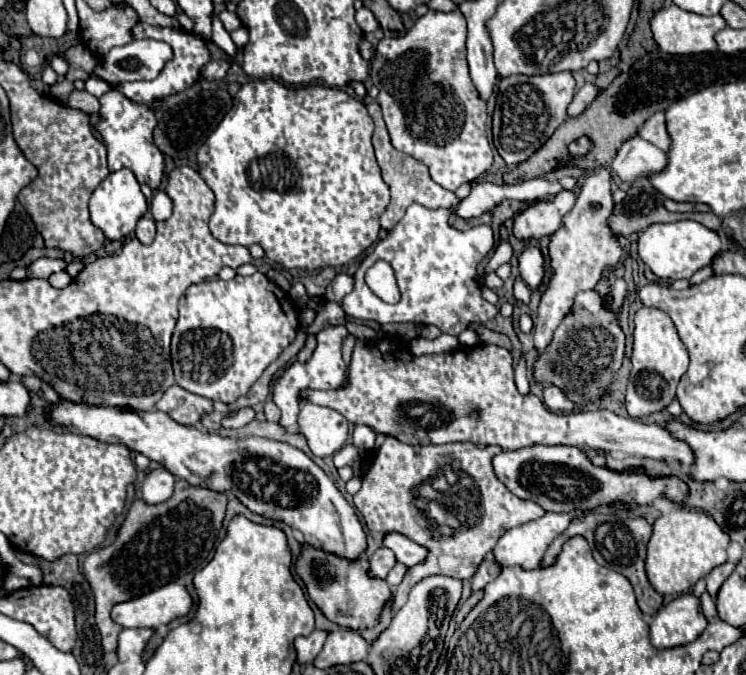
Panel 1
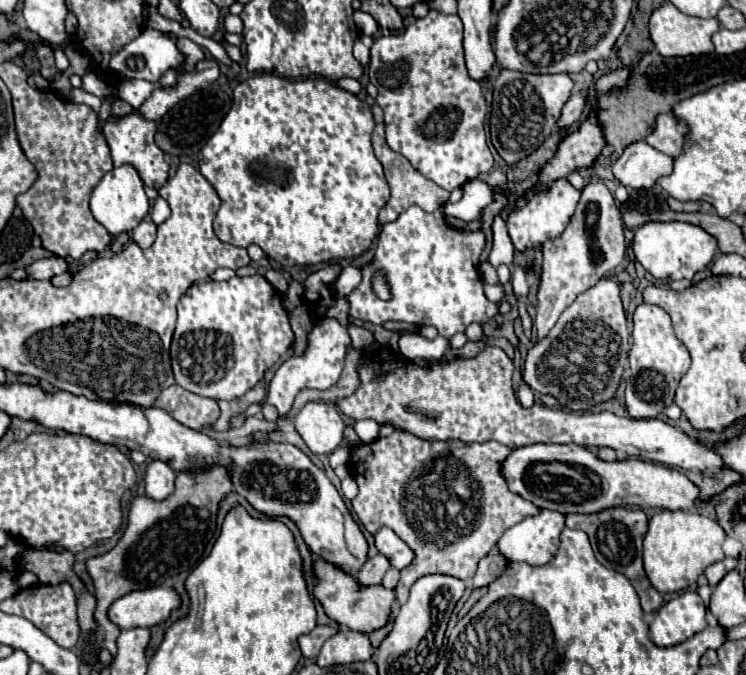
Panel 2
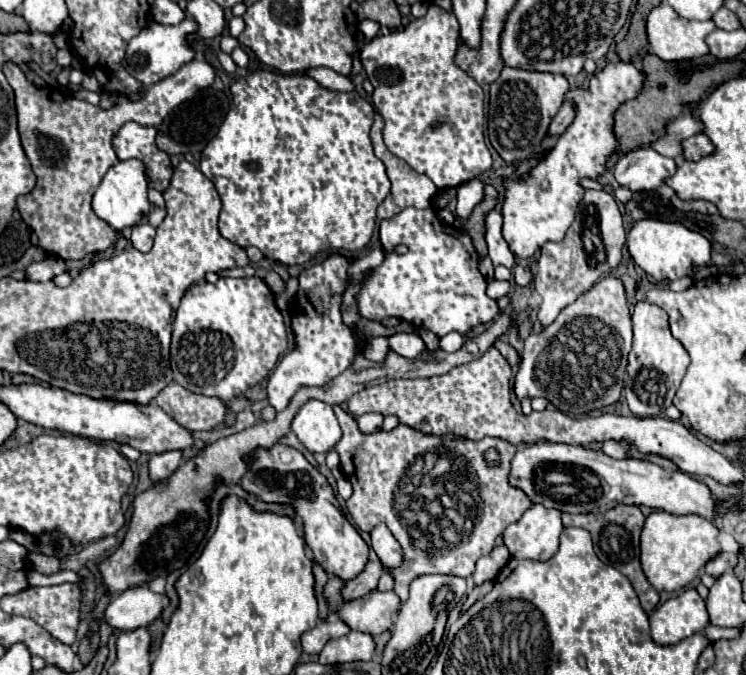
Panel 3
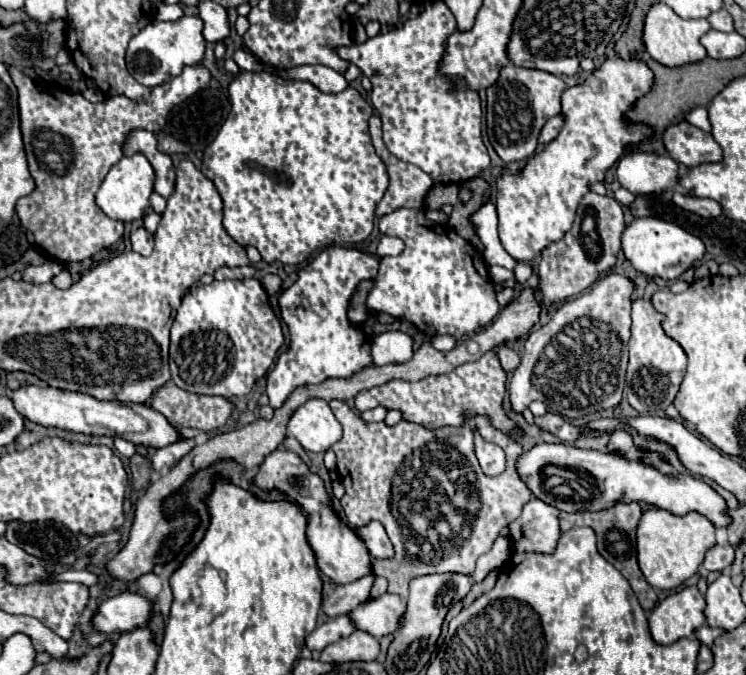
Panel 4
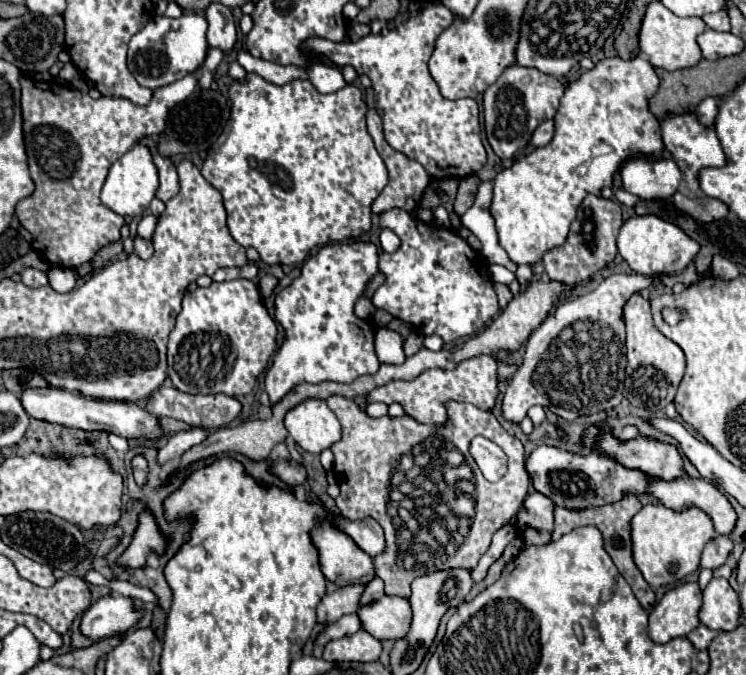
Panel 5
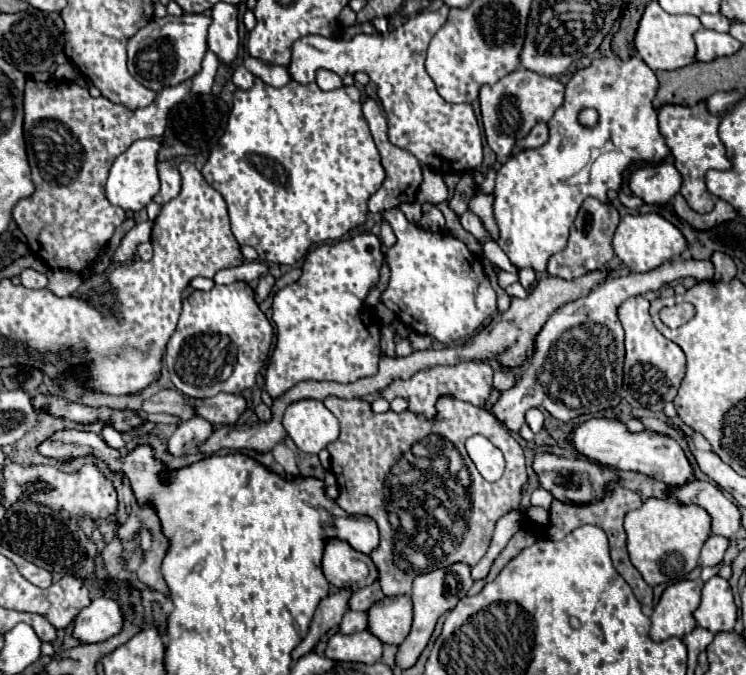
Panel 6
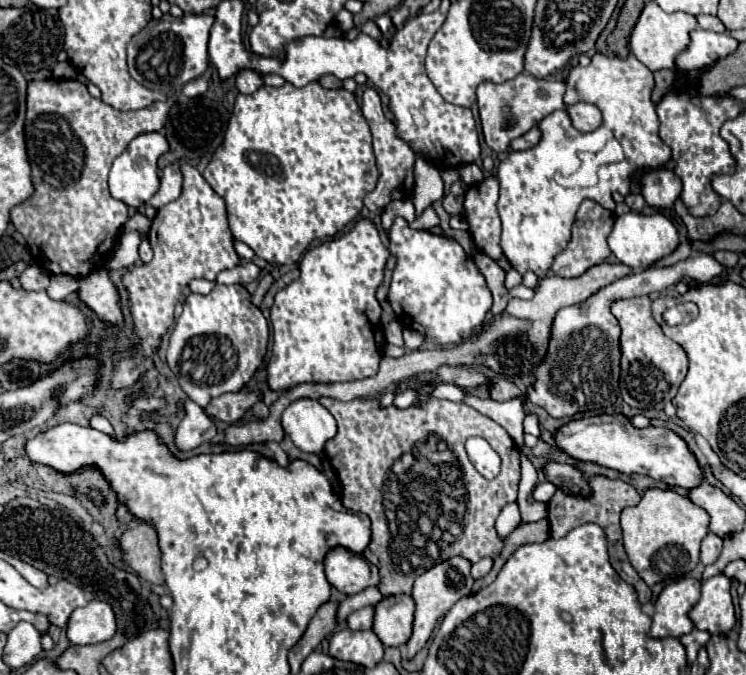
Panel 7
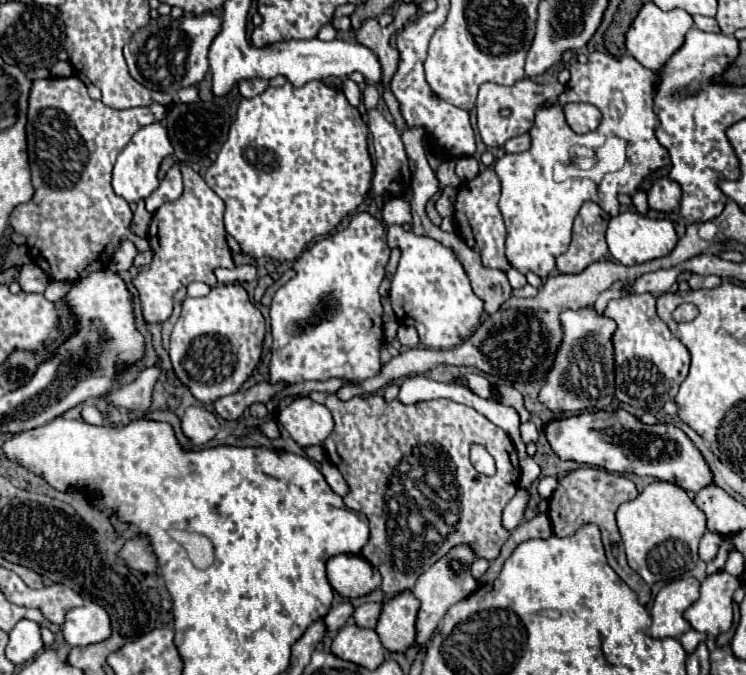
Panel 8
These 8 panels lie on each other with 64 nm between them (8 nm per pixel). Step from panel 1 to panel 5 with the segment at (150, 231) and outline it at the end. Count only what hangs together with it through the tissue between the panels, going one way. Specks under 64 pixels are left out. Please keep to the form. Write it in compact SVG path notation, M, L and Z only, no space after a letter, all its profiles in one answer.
M134 238L134 252L142 258L142 260L148 260L152 256L152 242L148 240L142 240L142 238Z

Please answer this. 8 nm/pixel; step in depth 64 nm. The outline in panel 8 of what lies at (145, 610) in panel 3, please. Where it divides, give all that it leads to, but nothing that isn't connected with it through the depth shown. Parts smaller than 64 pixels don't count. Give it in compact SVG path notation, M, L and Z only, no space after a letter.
M96 604L72 608L62 624L62 634L70 646L96 644L110 636L110 618Z

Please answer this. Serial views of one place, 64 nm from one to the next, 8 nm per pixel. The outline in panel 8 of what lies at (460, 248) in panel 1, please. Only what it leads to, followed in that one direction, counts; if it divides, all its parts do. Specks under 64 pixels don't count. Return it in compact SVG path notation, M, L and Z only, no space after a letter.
M390 226L388 244L402 250L390 288L390 300L398 324L414 326L418 330L420 344L426 348L442 350L464 342L480 320L482 300L472 292L468 276L454 252L432 238L414 236L402 226Z

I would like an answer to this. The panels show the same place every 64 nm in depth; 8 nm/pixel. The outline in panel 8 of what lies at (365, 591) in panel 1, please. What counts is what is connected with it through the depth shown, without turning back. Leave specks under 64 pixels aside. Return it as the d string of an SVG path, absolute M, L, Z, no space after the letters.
M402 592L384 604L376 632L390 652L406 652L416 642L416 618L420 600L412 592Z

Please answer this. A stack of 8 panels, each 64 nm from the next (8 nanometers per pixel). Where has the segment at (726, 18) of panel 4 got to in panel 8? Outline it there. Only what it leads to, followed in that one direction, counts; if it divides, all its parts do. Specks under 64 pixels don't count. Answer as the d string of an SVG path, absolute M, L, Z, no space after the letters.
M694 16L694 26L704 32L720 32L718 22L714 18L706 18L706 16Z

